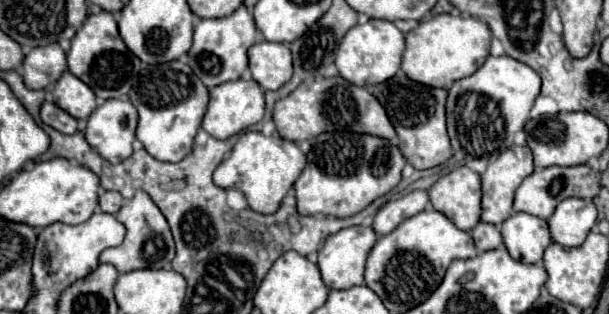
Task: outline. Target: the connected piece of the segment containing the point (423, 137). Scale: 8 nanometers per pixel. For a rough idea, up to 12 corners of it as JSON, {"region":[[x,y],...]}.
{"region":[[402,70],[372,92],[416,168],[452,156],[446,90]]}

